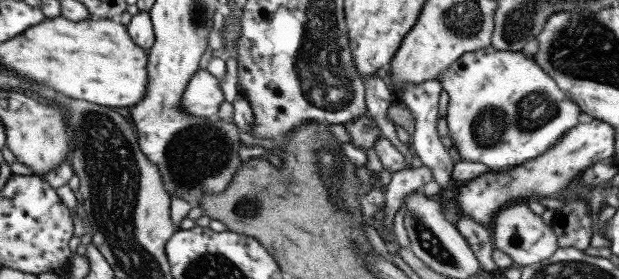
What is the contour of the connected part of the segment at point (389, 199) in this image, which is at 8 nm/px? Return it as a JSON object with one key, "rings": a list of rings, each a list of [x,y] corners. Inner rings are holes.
{"rings":[[[425,166],[392,173],[391,182],[384,193],[386,198],[385,219],[382,220],[384,229],[393,232],[393,218],[402,205],[403,197],[412,191],[422,189],[431,177],[432,173]]]}

